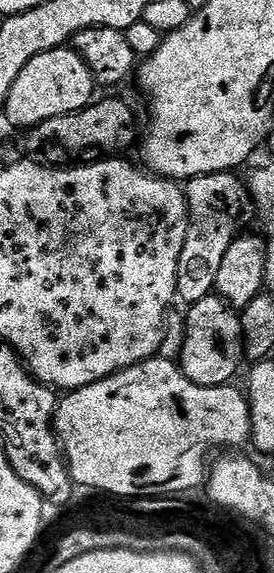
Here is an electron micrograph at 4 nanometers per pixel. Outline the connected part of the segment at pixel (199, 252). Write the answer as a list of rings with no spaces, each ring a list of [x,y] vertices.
[[[234,172],[209,174],[199,178],[191,178],[185,183],[186,209],[190,216],[190,231],[184,244],[184,252],[180,254],[180,272],[178,273],[178,298],[193,304],[211,297],[215,293],[216,276],[220,273],[220,264],[228,248],[232,248],[235,238],[239,237],[238,217],[242,214],[242,194],[244,198],[244,182]]]

